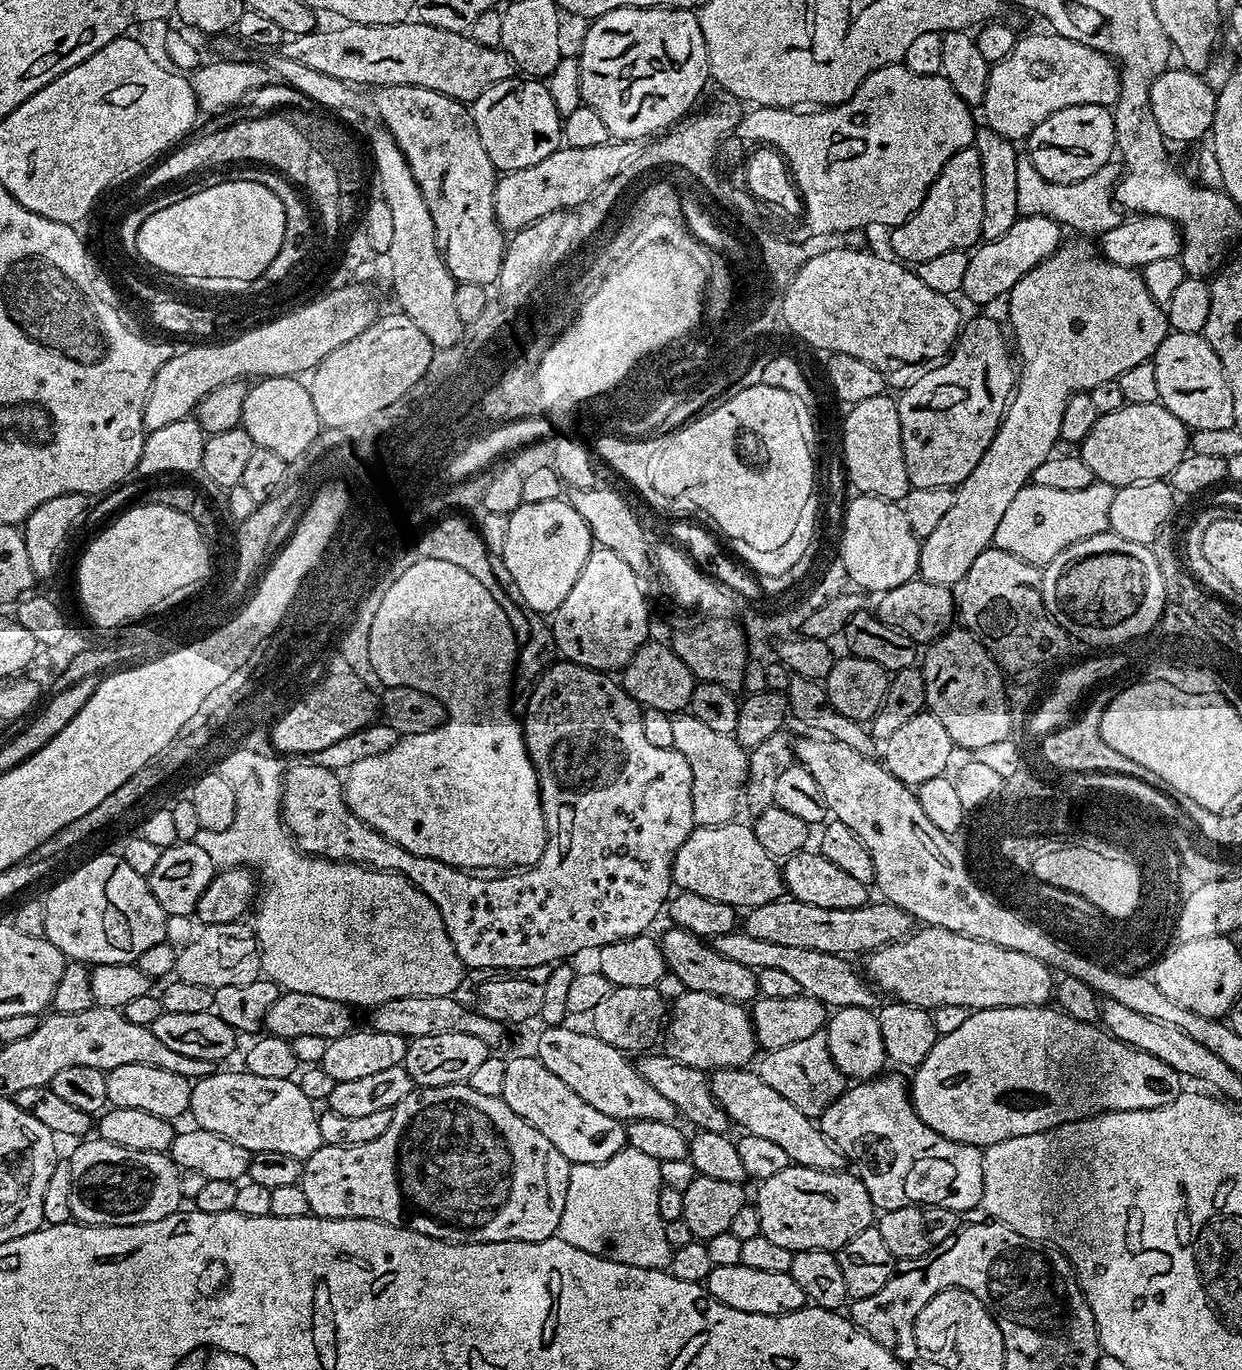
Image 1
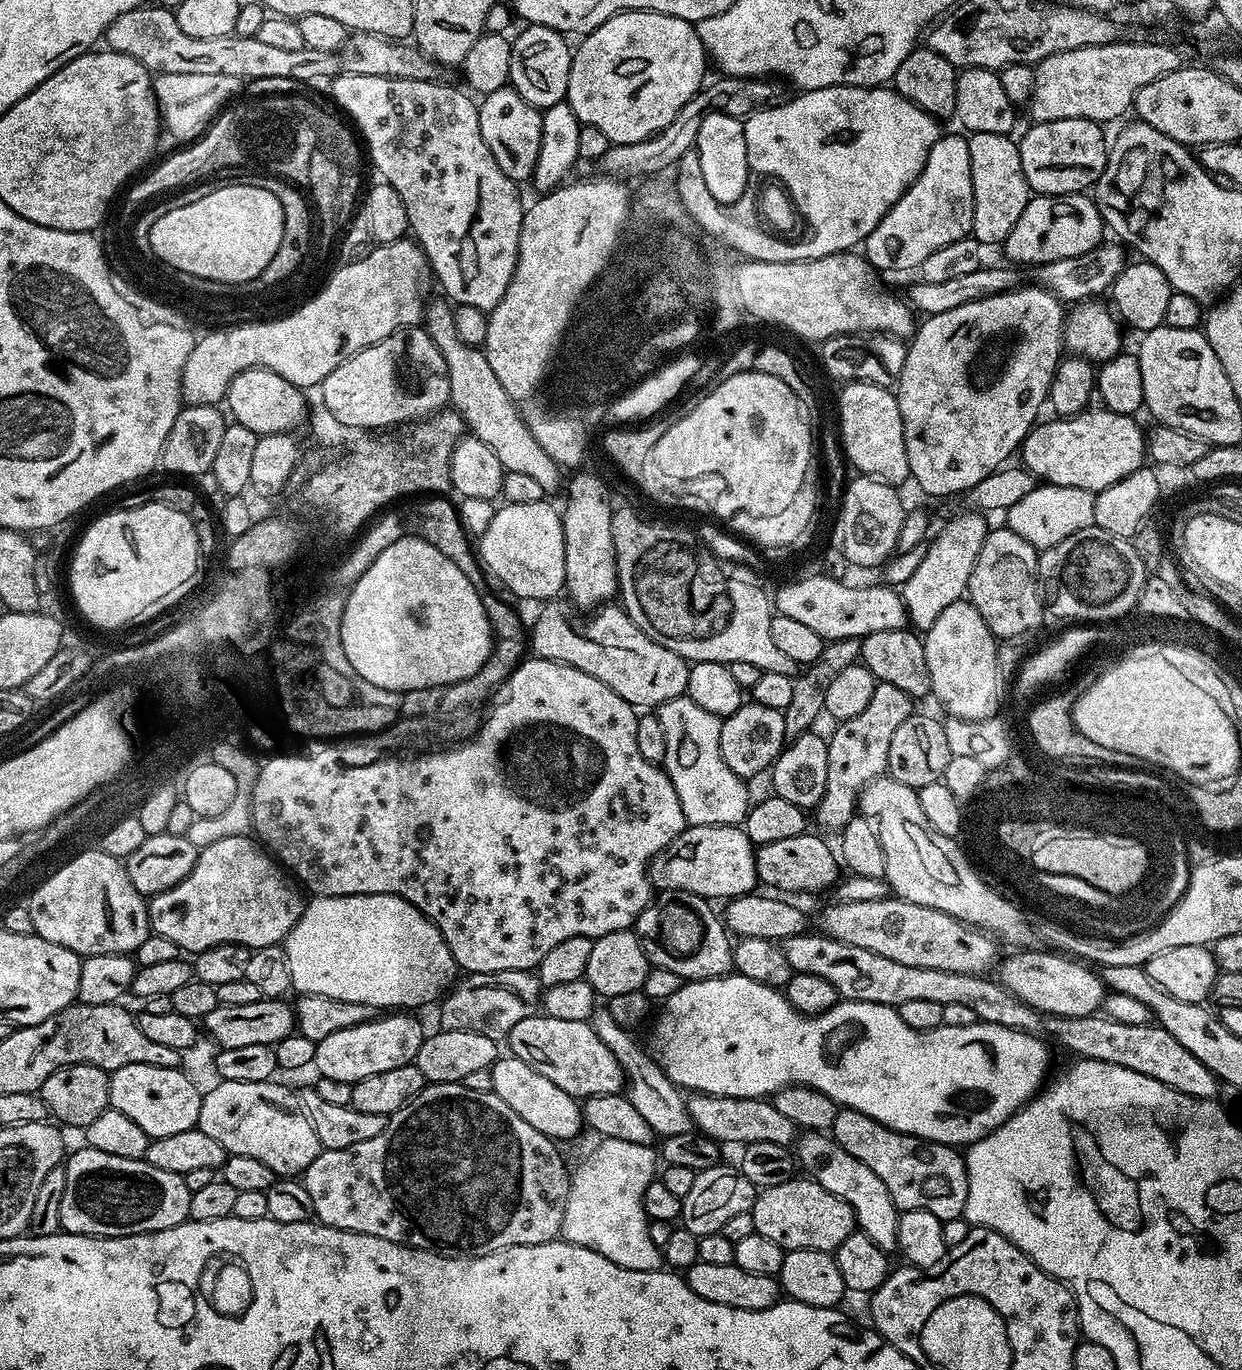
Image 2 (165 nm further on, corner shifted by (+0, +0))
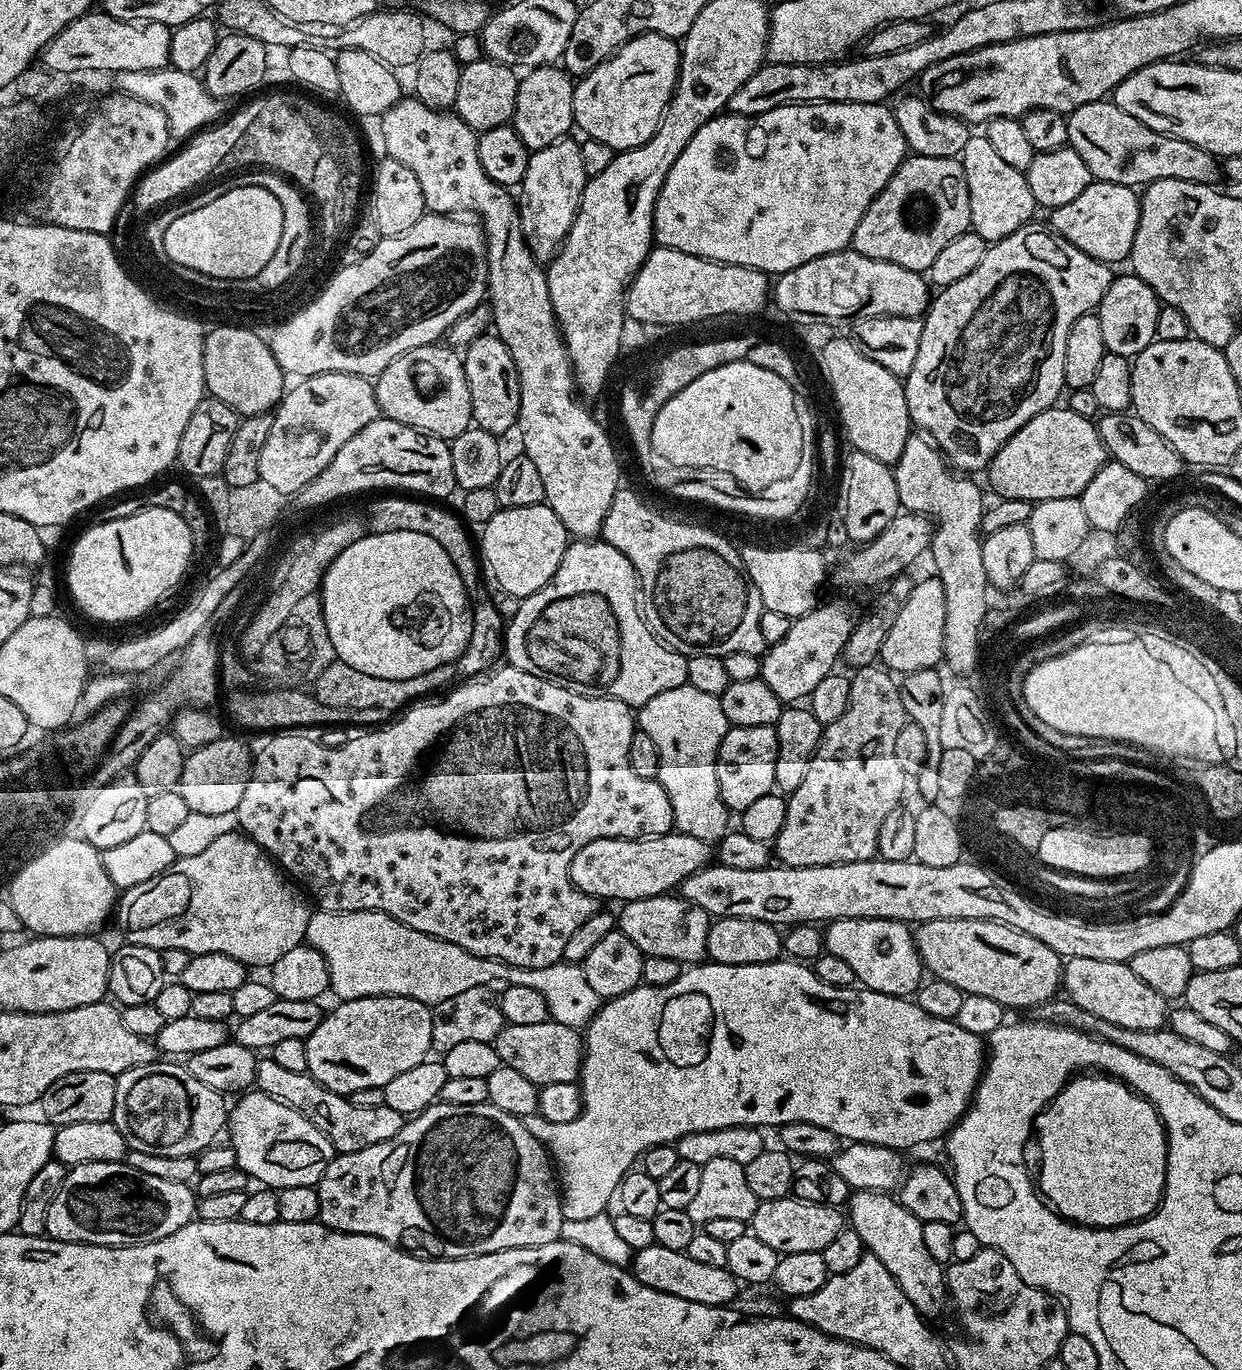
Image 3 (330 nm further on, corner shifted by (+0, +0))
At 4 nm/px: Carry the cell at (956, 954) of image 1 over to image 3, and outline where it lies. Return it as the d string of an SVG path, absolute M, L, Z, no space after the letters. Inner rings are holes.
M1067 957L1062 964L1062 988L1067 999L1082 1010L1094 1014L1094 1018L1114 1022L1114 1026L1122 1026L1126 1030L1158 1030L1168 1023L1169 1001L1162 994L1150 990L1150 986L1146 986L1146 982L1134 974L1128 962Z

